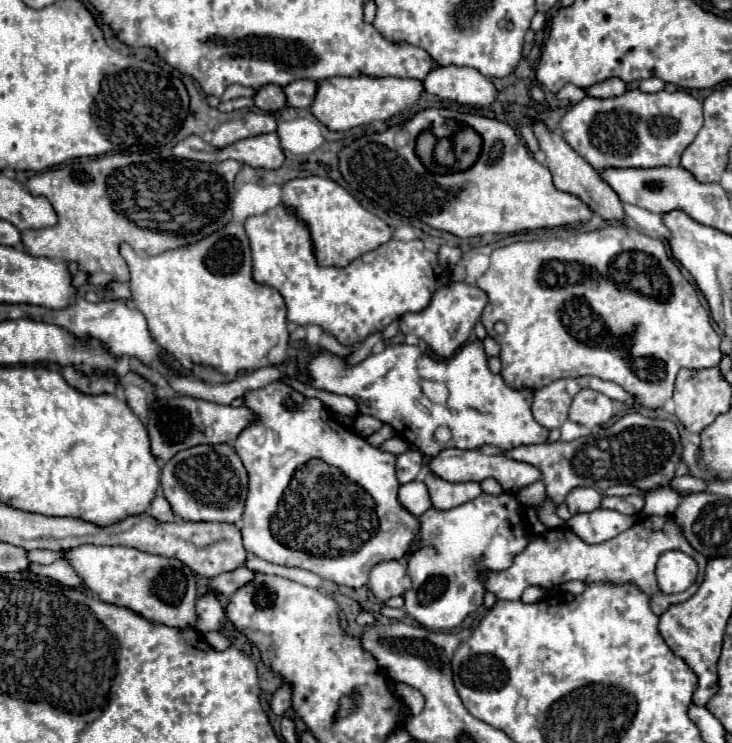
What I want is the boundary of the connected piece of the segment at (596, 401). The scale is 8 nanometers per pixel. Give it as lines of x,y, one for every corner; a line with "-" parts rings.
583,389
573,397
569,419
587,427
603,425
613,417
613,401
599,391

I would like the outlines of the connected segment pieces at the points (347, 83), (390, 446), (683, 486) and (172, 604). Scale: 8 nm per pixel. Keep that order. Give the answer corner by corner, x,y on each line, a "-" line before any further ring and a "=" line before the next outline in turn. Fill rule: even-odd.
329,77
327,81
319,81
319,93
315,97
315,105
311,105
311,113
327,125
331,131
347,131
357,125
367,125
373,121
387,121
395,115
405,115
413,103
419,101
423,93
423,83
417,79
399,79
399,77
=
391,437
391,439
387,439
379,449
399,455
399,453
405,453
405,451
409,449
409,443
407,443
405,439
401,439
401,437
=
693,475
675,477
675,481
671,485
679,493
699,493
699,491
707,491
707,481
703,481
699,477
693,477
=
77,545
63,549
63,559
75,569
83,583
99,595
101,601
127,607
149,621
169,627
195,627
195,601
197,583
195,573
181,561
143,553
131,547
101,547
101,545

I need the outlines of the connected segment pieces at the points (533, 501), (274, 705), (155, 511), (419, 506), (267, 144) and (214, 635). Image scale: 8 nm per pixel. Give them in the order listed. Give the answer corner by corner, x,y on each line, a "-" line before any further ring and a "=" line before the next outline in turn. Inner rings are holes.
541,481
531,483
529,487
521,489
521,491
517,493
517,497
519,497
519,501
523,501
523,505
525,505
525,507
537,505
539,501
543,501
543,483
541,483
=
283,681
277,691
273,693
273,699
271,699
271,709
275,715
283,715
285,711
291,709
291,699
293,699
293,685
=
157,489
157,495
155,495
155,499
151,501
151,507
149,507
149,511
147,511
151,517
155,517
155,519
159,519
159,521
175,521
177,517
171,513
171,507
167,505
167,499
163,497
163,491
161,489
=
413,481
413,483
401,485
399,487
399,503
403,509
407,509
415,517
419,517
427,509
431,509
431,499
429,499
425,483
=
267,133
267,135
255,135
255,137
247,137
243,141
237,141
235,145
223,147
223,149
209,149
209,145
205,145
205,141
199,141
197,135
189,135
187,139
179,141
173,147
173,155
175,157
183,157
183,159
195,159
195,161
225,161
225,159
235,159
239,163
245,163
249,167
255,169
279,169
285,161
281,143
279,143
279,135
277,133
-
187,139
195,139
199,145
199,149
189,147
=
211,631
211,633
207,633
207,635
205,635
205,641
207,641
213,649
217,649
217,651
223,651
223,649
227,649
227,647
233,645
233,639
227,637
227,635
221,633
221,631

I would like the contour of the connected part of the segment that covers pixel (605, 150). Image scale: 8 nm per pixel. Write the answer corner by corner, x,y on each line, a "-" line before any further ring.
629,89
611,99
585,97
561,119
565,141
599,173
603,169
679,167
681,153
693,143
703,125
701,103
685,91
643,93

